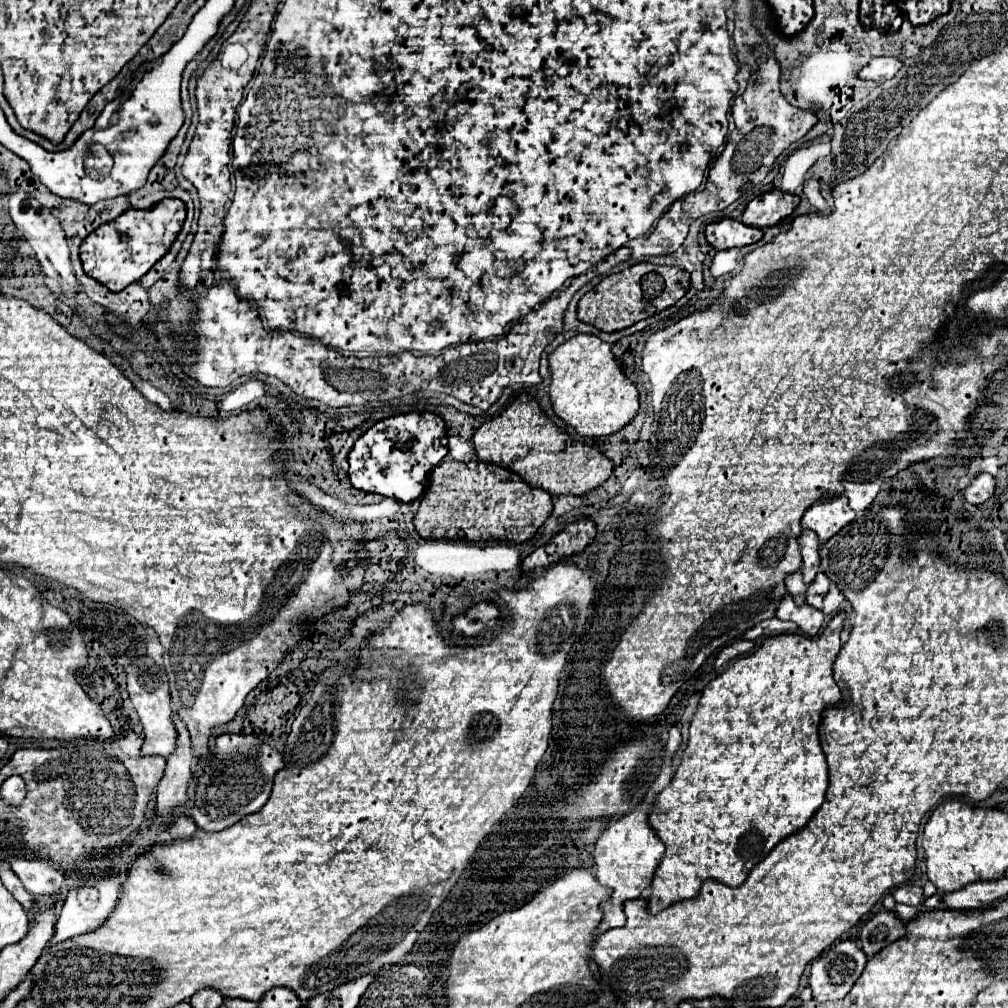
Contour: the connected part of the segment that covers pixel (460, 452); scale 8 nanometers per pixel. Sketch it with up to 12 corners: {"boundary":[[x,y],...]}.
{"boundary":[[456,436],[448,442],[446,460],[470,462],[474,458],[472,442]]}

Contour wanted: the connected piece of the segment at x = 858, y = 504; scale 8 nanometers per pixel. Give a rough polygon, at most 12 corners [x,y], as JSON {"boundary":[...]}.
{"boundary":[[844,480],[844,496],[856,512],[868,508],[878,482]]}

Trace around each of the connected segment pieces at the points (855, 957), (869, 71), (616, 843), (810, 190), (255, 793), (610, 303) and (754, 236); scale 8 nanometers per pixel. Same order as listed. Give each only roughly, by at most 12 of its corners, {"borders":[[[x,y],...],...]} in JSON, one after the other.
{"borders":[[[844,940],[812,962],[814,1000],[844,998],[868,958]],[[872,58],[858,76],[864,80],[892,80],[902,62]],[[646,796],[594,844],[596,878],[614,890],[598,934],[626,924],[664,856]],[[818,180],[804,182],[804,194],[818,214],[828,214],[830,206],[820,194]],[[216,738],[190,816],[222,832],[266,804],[282,754]],[[634,264],[578,302],[604,332],[676,304],[690,286],[680,268]],[[738,220],[706,226],[716,250],[742,248],[762,238],[762,230]]]}

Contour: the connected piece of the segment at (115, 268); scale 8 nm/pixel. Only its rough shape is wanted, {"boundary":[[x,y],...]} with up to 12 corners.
{"boundary":[[178,198],[130,208],[80,246],[112,292],[138,282],[186,218]]}

